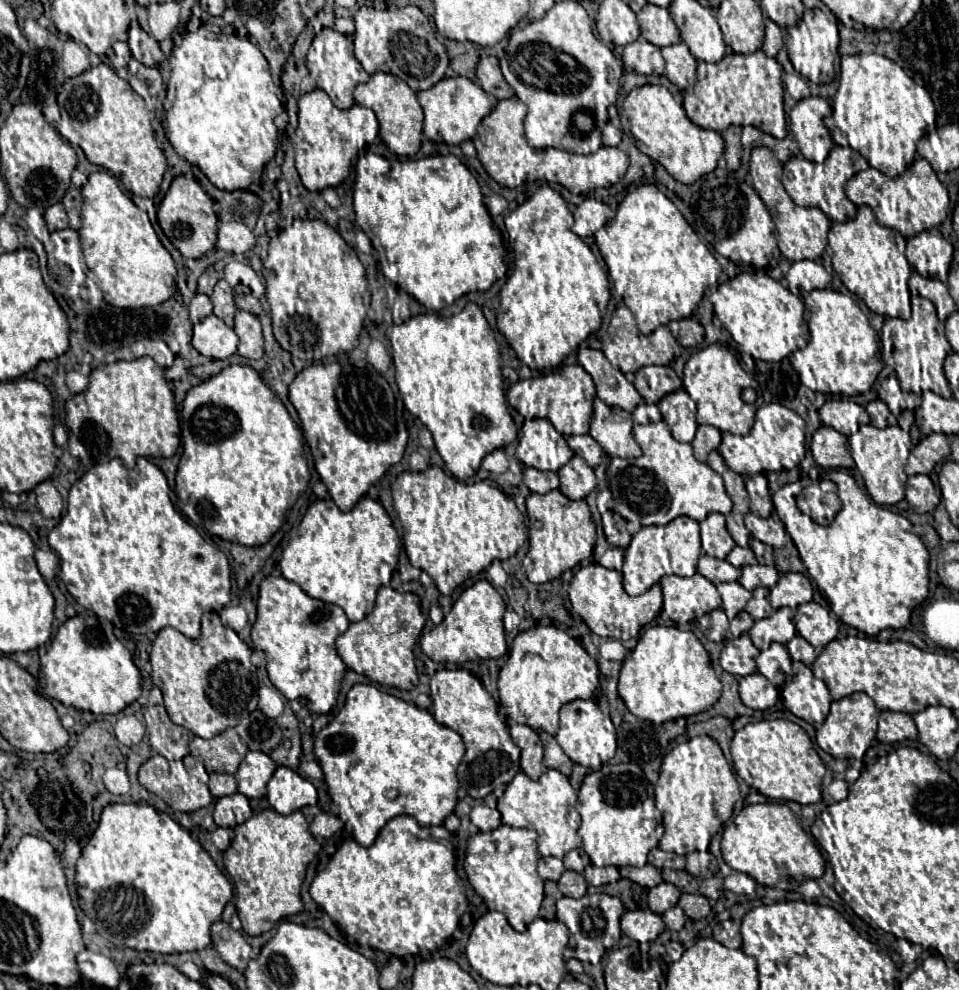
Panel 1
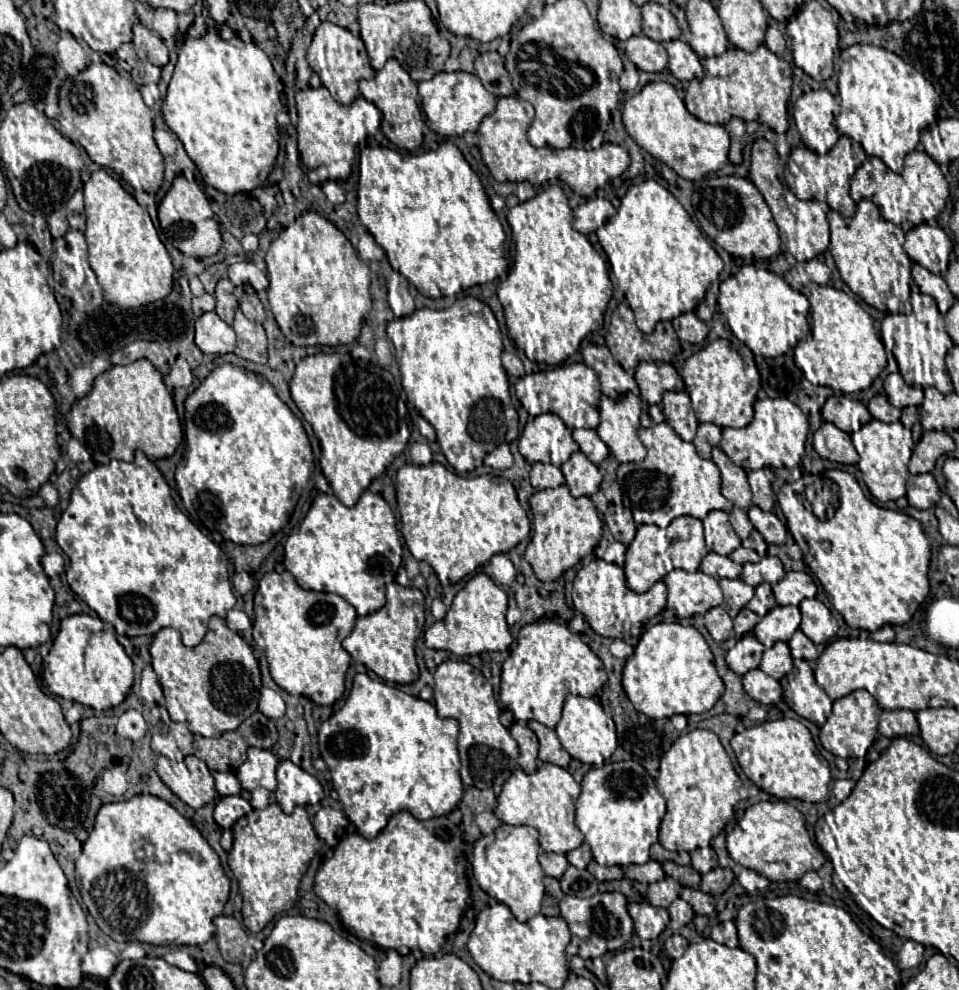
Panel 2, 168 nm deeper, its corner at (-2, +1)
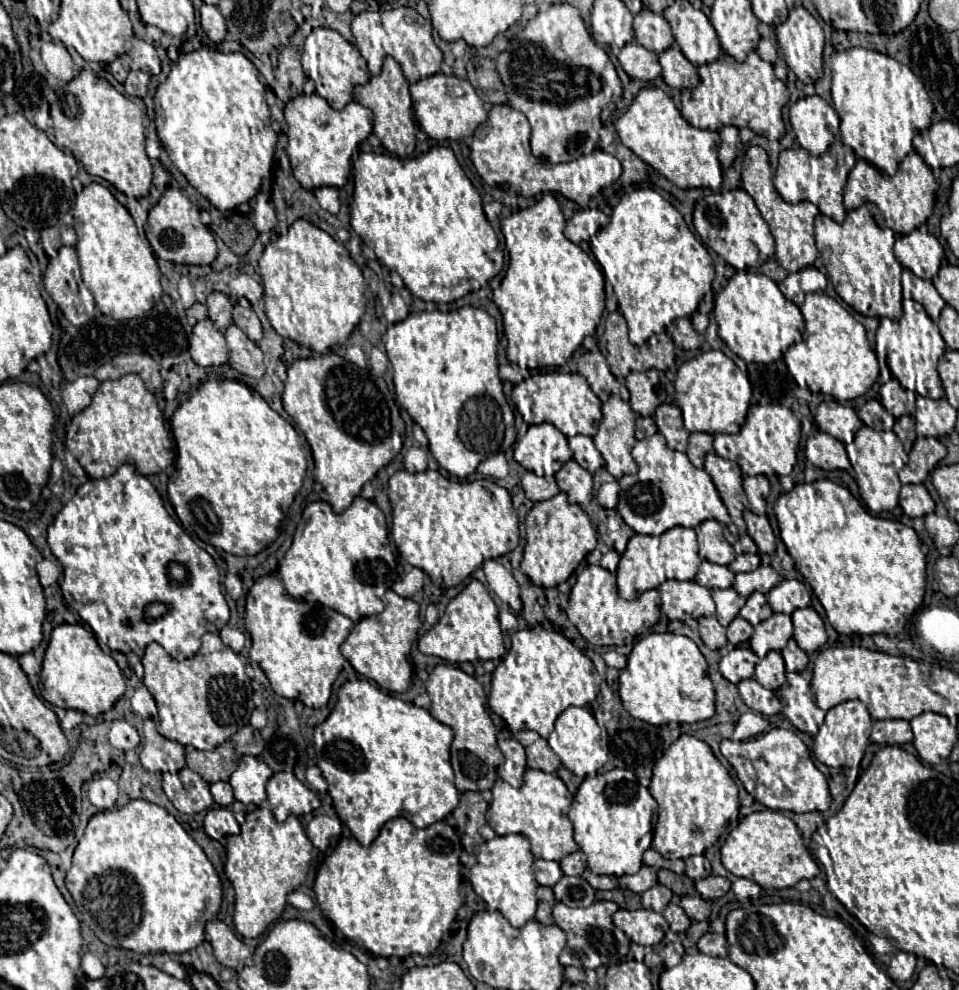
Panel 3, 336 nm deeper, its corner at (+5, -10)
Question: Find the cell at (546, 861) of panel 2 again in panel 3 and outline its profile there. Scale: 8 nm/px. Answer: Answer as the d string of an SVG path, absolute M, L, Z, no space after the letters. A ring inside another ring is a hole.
M535 860L535 878L541 886L553 886L555 882L559 882L559 878L563 878L559 862Z

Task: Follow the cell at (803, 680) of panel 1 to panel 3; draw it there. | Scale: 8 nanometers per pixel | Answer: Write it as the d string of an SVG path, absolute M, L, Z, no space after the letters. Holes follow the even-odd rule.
M801 672L787 674L787 684L779 690L779 698L783 704L783 714L789 718L789 722L797 730L815 736L827 712L815 706L809 680Z

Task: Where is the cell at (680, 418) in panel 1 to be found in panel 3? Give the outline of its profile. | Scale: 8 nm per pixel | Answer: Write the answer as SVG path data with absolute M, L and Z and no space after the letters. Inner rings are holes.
M675 404L659 406L659 410L655 412L655 424L657 424L659 432L665 436L667 446L671 450L677 450L677 452L685 452L687 450L689 434L683 428L681 410Z

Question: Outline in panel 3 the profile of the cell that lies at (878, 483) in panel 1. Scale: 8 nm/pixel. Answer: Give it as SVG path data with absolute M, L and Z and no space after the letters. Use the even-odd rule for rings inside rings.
M863 426L859 434L855 434L854 441L845 448L855 480L859 484L861 498L867 504L867 508L873 512L893 510L899 504L899 490L901 490L898 470L901 470L908 462L908 454L900 439L895 436L895 432L877 432Z

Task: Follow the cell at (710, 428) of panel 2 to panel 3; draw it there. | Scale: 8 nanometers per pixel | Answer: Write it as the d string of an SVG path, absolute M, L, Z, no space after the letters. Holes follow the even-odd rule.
M689 434L687 456L697 468L703 468L705 454L711 450L713 450L713 436L711 434Z

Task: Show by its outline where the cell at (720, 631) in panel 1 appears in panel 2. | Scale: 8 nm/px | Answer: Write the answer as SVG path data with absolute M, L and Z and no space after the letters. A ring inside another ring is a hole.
M714 607L704 615L704 625L708 629L708 633L716 639L716 641L726 641L730 639L732 633L732 619L730 615L722 609L722 607Z

